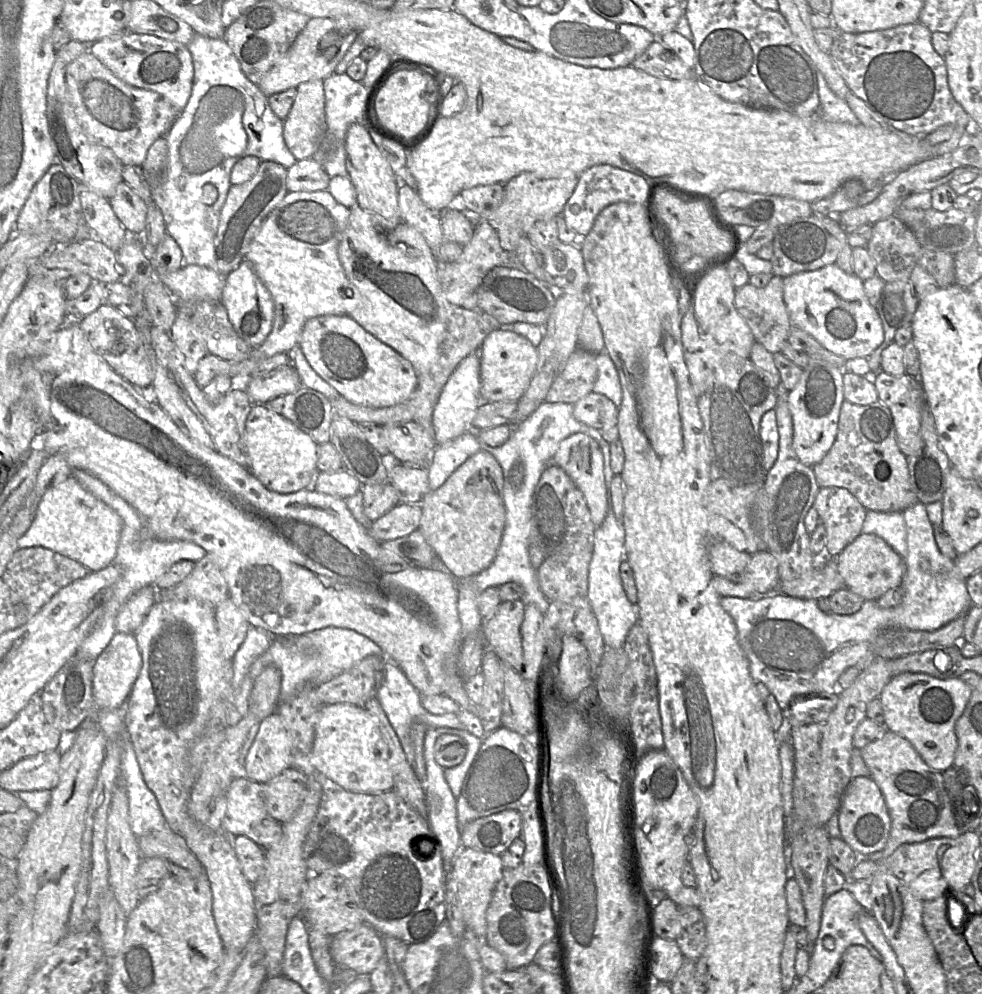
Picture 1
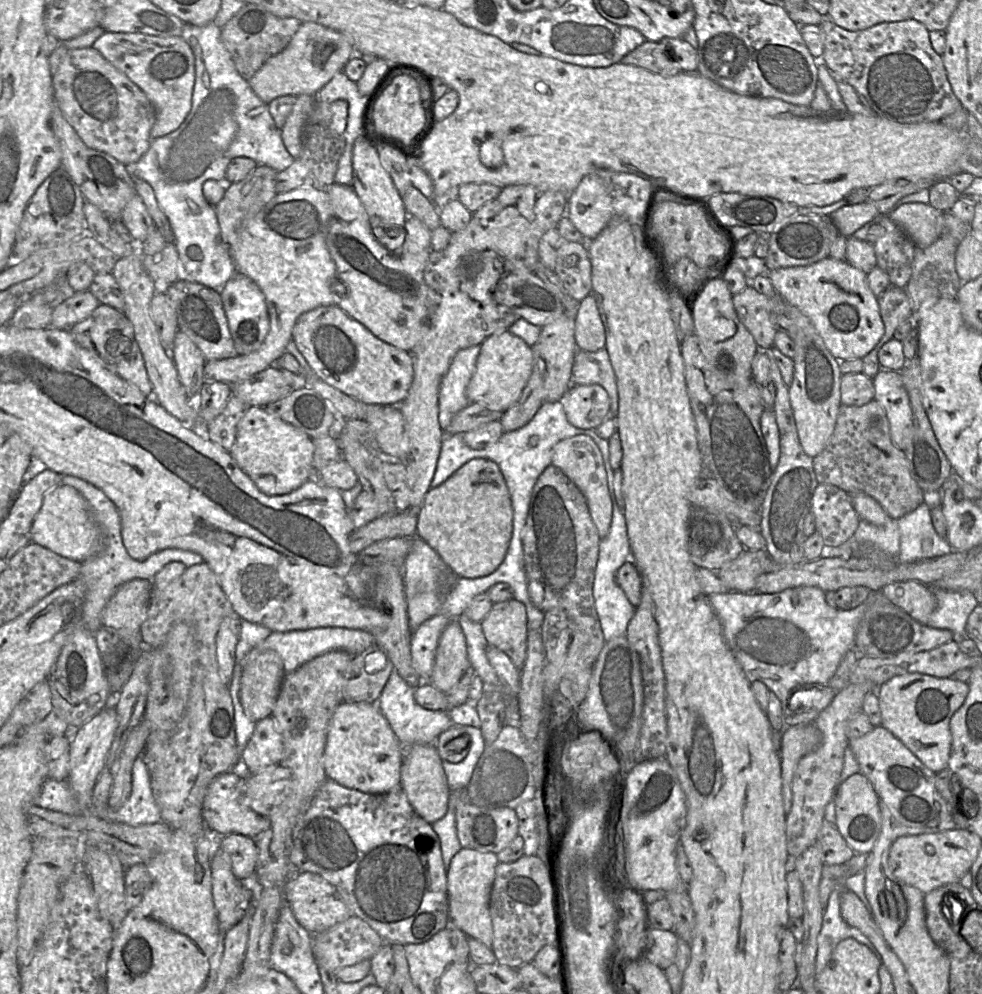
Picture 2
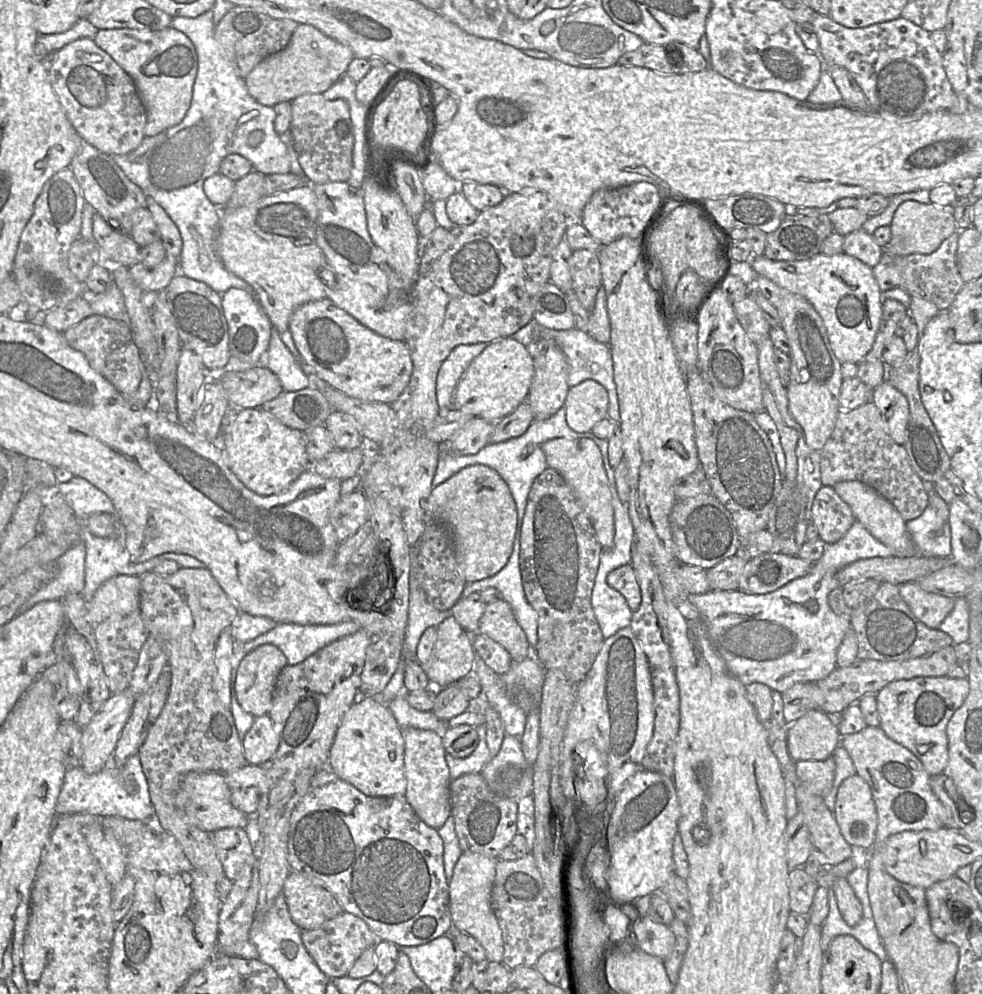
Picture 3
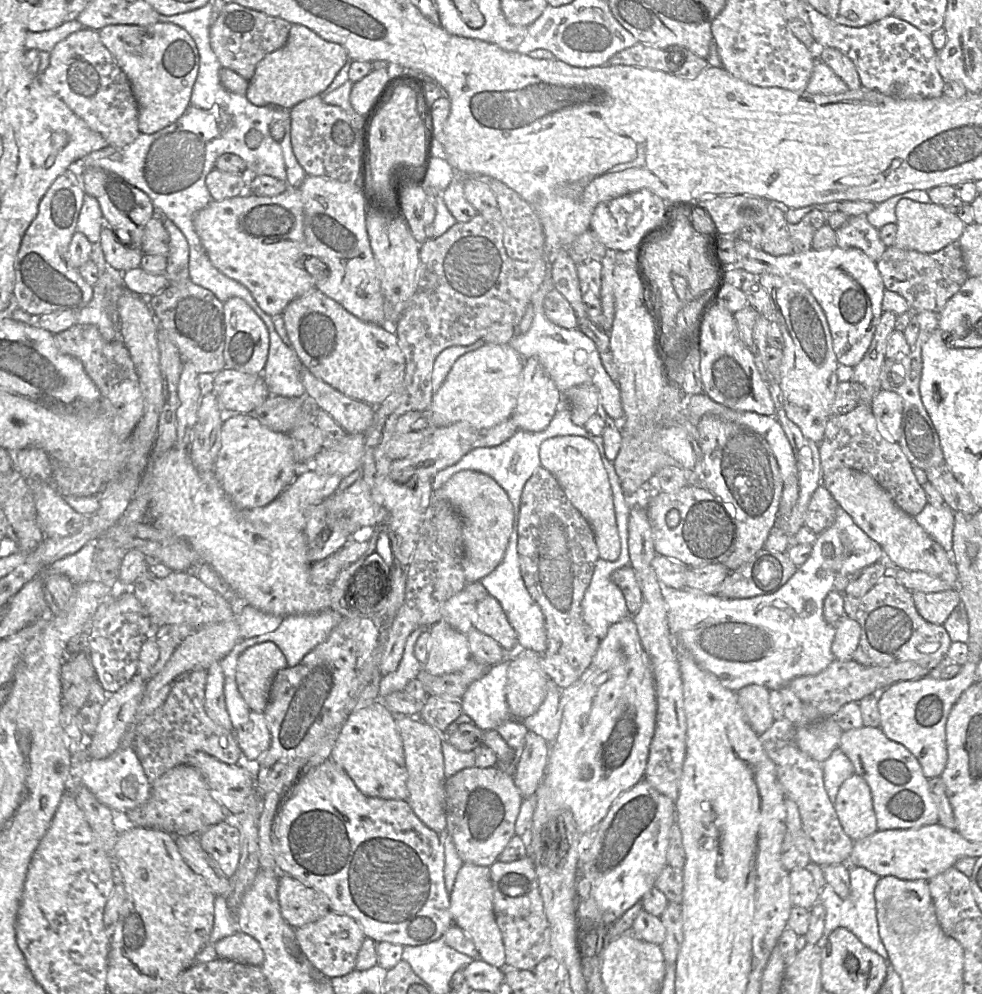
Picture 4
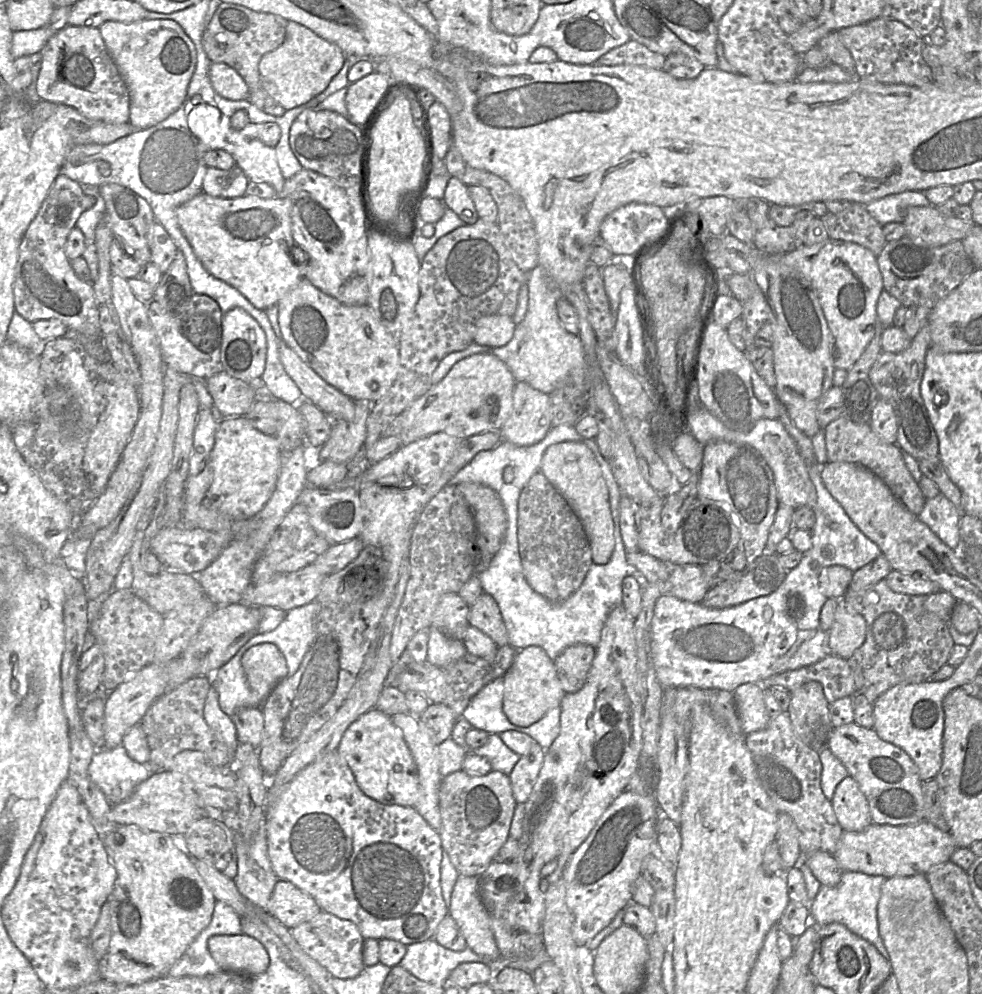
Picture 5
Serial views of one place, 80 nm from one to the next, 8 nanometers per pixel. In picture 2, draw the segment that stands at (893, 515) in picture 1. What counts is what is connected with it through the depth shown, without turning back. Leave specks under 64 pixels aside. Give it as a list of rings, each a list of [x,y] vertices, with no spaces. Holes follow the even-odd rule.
[[[891,519],[883,526],[876,526],[865,520],[861,520],[853,536],[838,547],[826,547],[824,545],[822,557],[838,557],[849,559],[859,551],[860,547],[873,545],[897,558],[900,553],[900,530],[898,521]]]

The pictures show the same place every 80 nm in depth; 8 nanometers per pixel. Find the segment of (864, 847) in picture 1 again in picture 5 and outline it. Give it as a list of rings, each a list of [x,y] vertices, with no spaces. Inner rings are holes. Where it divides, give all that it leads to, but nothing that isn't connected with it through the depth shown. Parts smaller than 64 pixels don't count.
[[[850,775],[836,786],[831,804],[843,831],[859,832],[872,824],[866,797]]]

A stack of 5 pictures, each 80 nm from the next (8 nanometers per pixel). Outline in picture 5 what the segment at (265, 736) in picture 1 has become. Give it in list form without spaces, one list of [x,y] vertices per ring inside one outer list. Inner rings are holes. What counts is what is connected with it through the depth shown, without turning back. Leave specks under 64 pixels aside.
[[[243,707],[232,717],[239,743],[248,743],[259,749],[264,731],[264,716],[260,707]]]

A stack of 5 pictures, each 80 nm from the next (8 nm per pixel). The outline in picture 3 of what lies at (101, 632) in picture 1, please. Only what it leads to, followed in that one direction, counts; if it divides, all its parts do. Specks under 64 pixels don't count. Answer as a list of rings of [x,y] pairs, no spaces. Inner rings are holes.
[[[73,477],[56,485],[54,492],[61,494],[75,515],[82,521],[96,513],[115,515],[111,500],[85,479]],[[120,529],[120,534],[111,537],[98,537],[88,530],[82,531],[82,540],[85,543],[86,555],[84,564],[84,587],[81,596],[86,603],[91,600],[96,590],[107,580],[119,575],[139,577],[147,572],[152,572],[154,567],[162,561],[173,561],[181,568],[204,568],[200,560],[188,555],[166,553],[153,557],[142,563],[132,563],[125,546],[125,531]]]

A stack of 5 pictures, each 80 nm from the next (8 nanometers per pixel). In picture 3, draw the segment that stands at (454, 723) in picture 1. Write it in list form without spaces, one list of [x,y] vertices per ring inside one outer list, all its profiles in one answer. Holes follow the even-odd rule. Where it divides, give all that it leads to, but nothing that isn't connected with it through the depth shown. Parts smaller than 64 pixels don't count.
[[[404,691],[398,694],[387,704],[399,726],[402,729],[412,727],[443,734],[447,728],[447,722],[439,719],[432,711],[413,708],[406,699],[406,693]]]

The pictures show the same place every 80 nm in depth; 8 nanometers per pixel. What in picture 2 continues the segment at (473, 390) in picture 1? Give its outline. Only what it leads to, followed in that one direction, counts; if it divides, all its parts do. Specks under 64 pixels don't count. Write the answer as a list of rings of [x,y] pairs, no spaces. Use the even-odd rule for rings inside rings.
[[[481,345],[459,350],[441,380],[438,398],[438,421],[445,432],[452,418],[470,402],[466,391],[475,372]]]

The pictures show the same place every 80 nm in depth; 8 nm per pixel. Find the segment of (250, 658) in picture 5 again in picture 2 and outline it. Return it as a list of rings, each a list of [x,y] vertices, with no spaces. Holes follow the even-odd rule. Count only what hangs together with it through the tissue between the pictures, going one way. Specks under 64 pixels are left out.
[[[266,650],[242,672],[240,697],[245,715],[259,721],[272,715],[285,675],[283,661],[273,650]]]

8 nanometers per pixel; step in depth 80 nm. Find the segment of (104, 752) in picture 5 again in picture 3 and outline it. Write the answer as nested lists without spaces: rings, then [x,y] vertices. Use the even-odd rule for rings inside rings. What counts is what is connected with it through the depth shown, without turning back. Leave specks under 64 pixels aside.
[[[138,755],[131,756],[119,767],[110,758],[97,773],[86,773],[81,765],[68,769],[57,799],[57,815],[87,814],[95,817],[122,817],[128,820],[155,823],[155,809],[152,804],[148,782]]]

